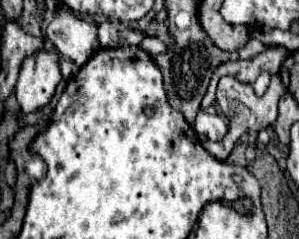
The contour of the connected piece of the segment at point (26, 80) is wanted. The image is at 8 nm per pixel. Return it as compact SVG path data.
M44 49L28 57L20 69L16 83L16 99L24 113L34 113L50 103L62 75L58 69L58 53Z

